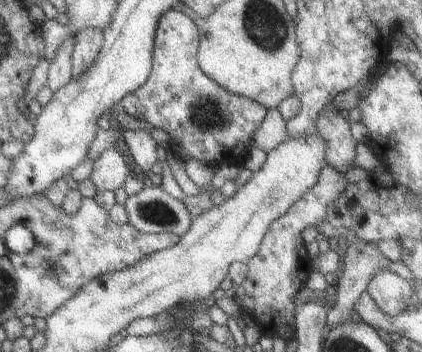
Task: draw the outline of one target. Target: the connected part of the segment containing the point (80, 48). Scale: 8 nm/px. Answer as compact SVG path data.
M88 27L78 29L72 37L72 45L74 49L70 54L70 73L72 73L70 77L78 77L98 55L102 45L102 33L98 29L88 29Z

